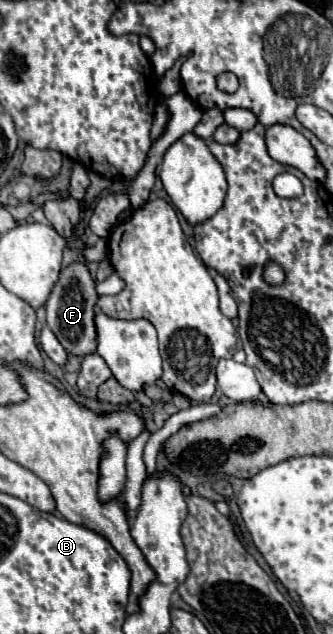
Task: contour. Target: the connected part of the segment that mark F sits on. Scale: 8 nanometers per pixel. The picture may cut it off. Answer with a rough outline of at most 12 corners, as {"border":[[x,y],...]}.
{"border":[[70,263],[46,301],[70,355],[96,351],[96,281]]}

